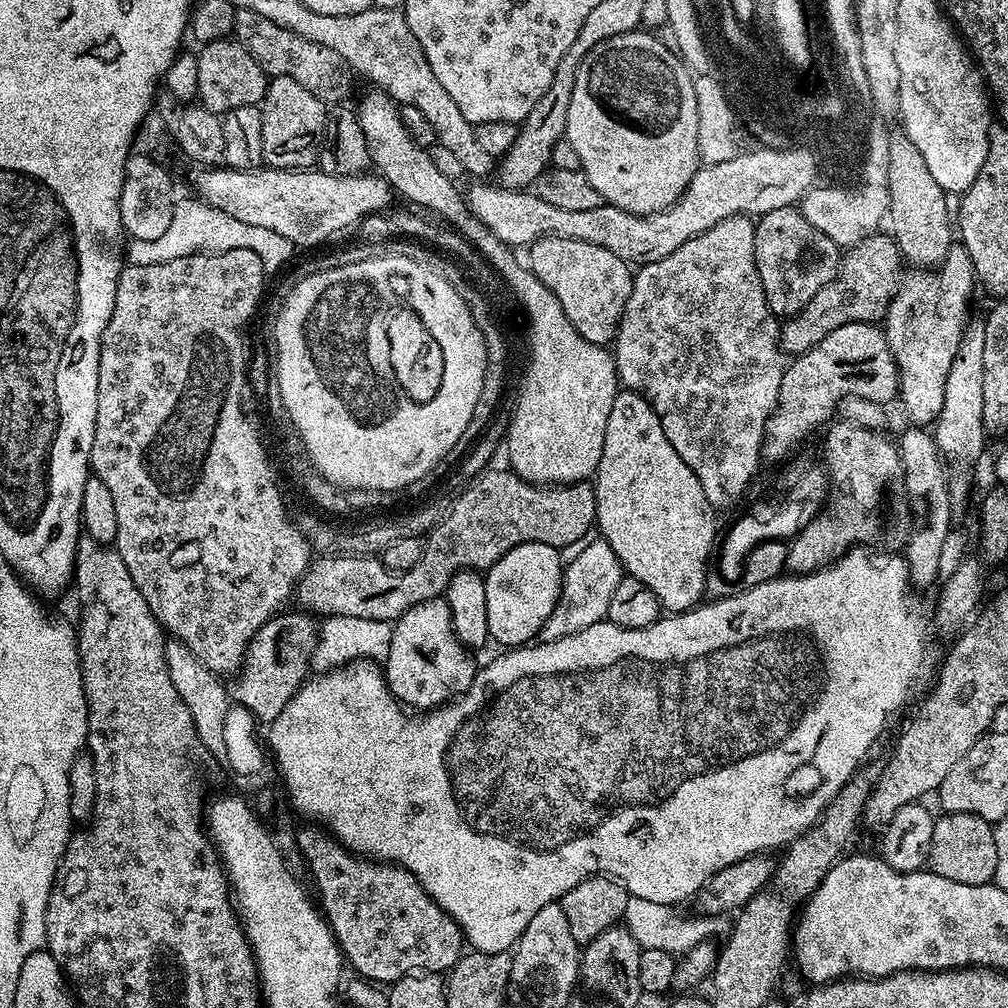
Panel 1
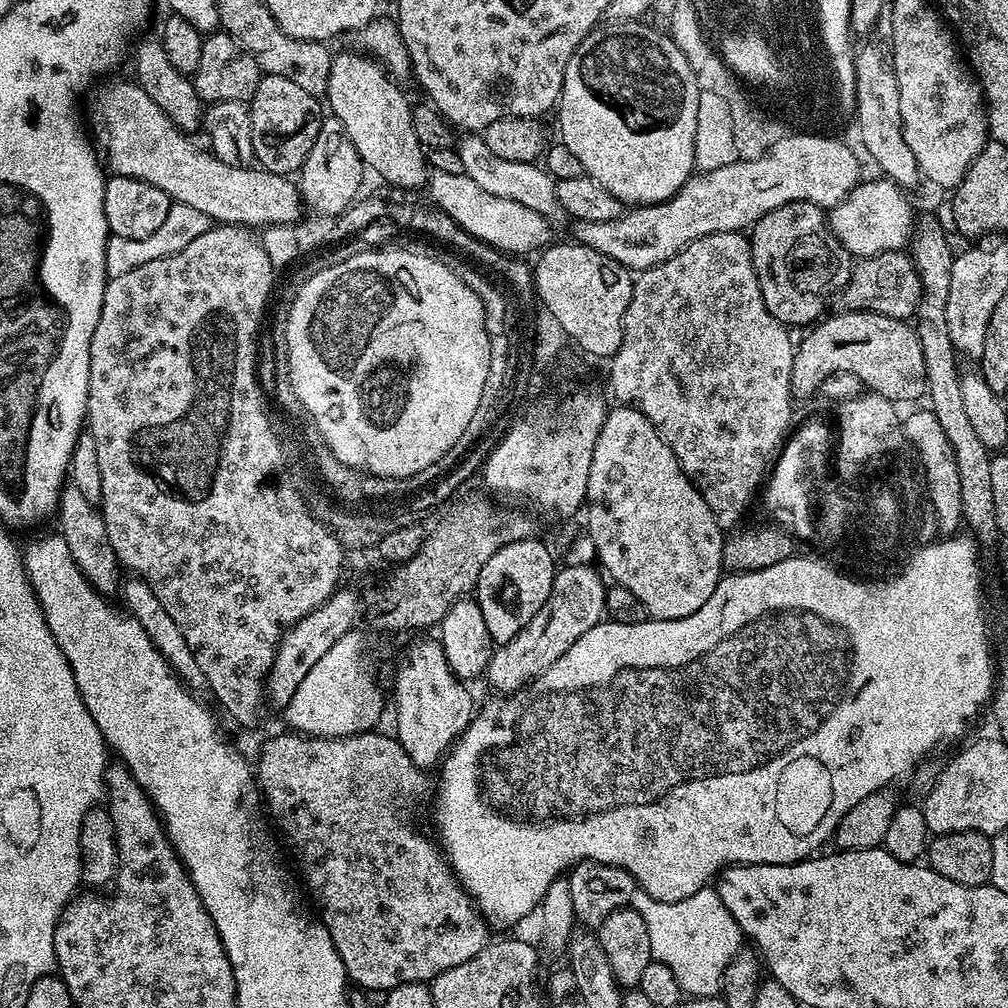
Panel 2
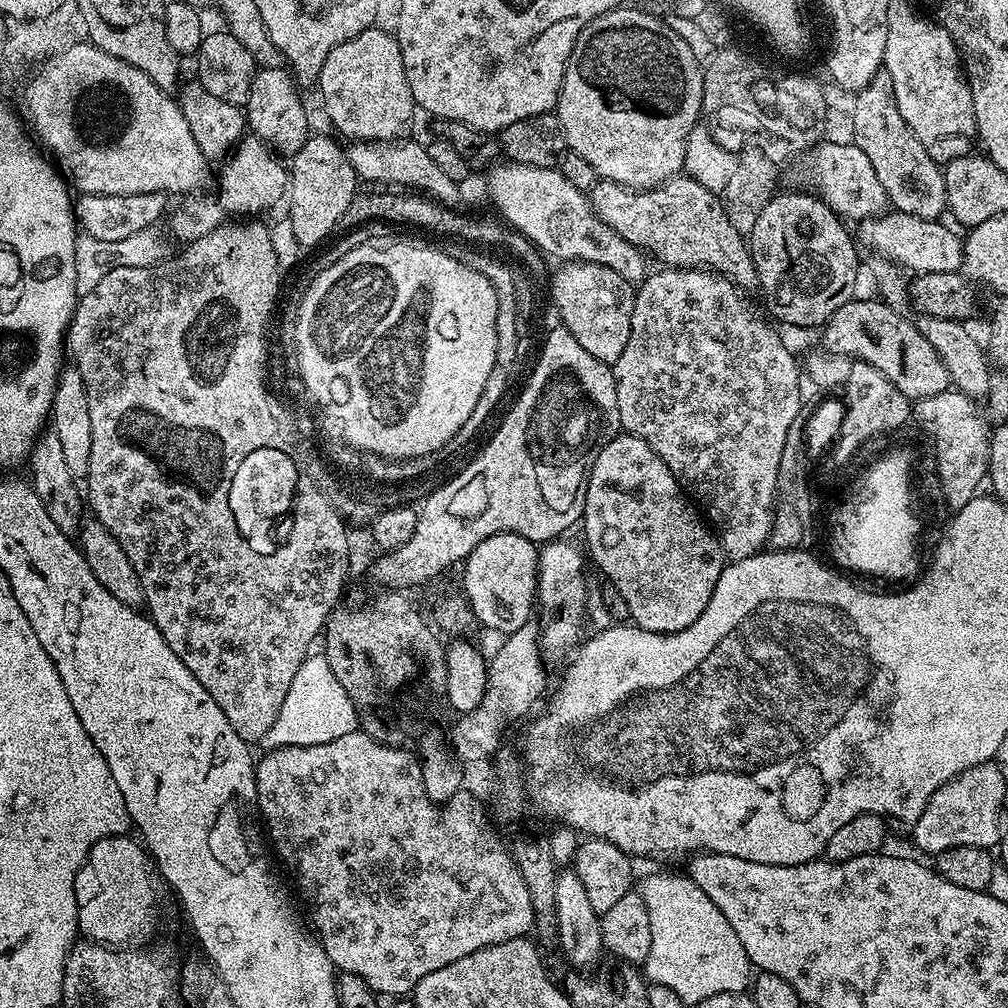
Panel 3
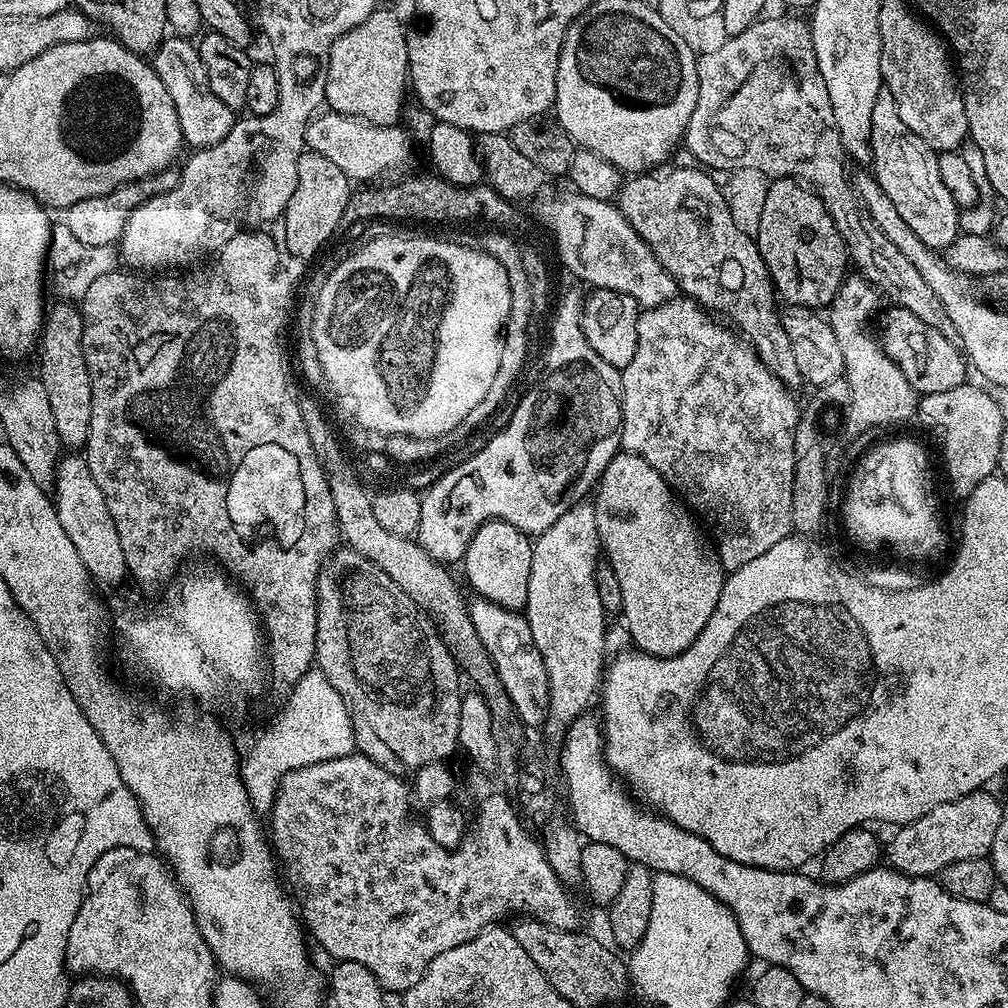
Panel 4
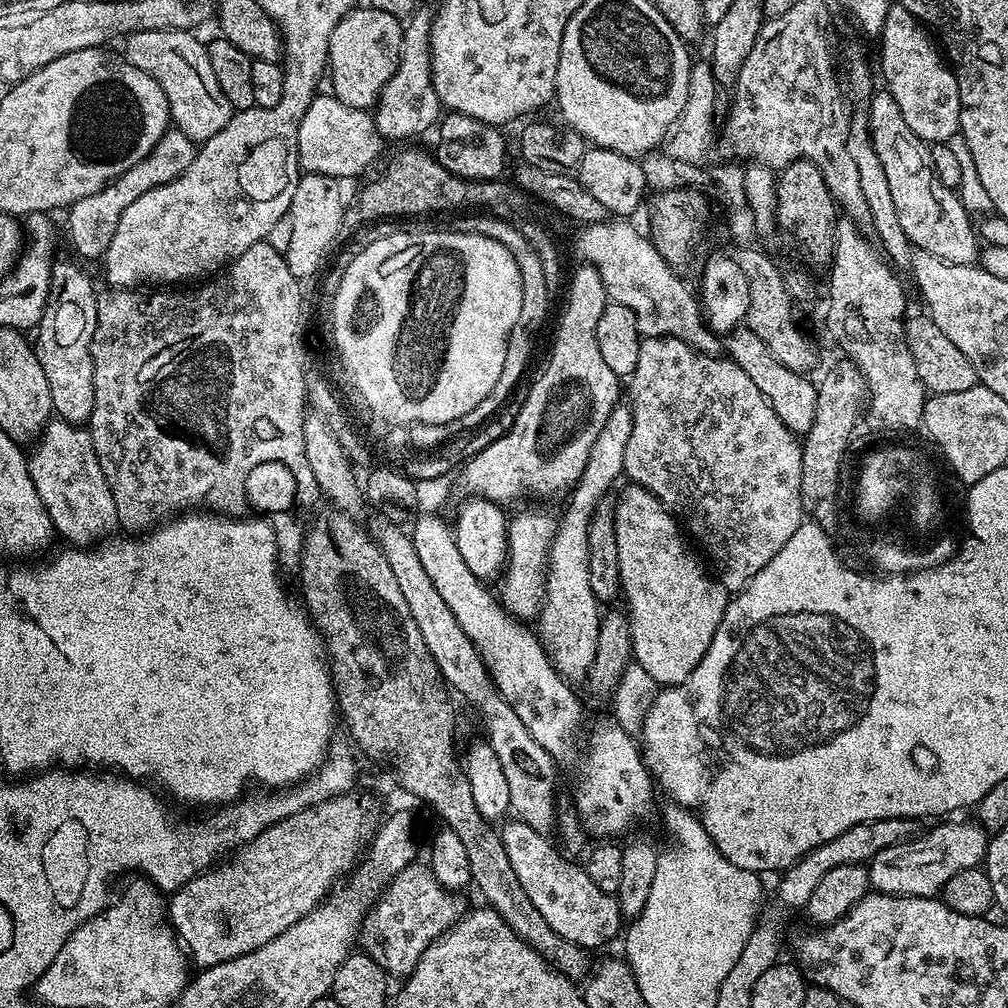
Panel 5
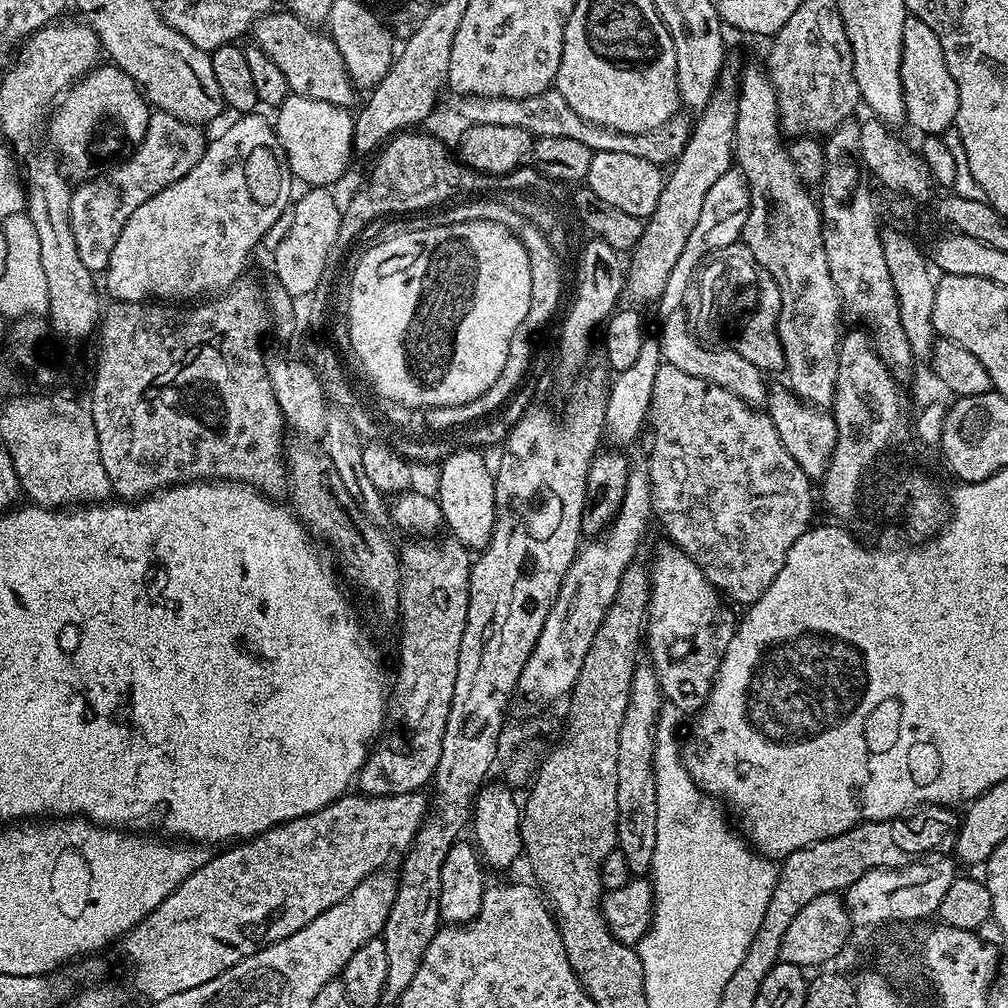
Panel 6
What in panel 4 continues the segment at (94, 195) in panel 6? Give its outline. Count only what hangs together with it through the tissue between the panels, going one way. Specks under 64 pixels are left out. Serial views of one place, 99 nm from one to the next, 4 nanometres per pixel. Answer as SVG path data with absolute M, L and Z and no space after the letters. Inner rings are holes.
M179 167L163 168L161 172L156 172L152 176L123 184L121 188L105 196L86 198L86 202L74 202L74 206L63 209L62 223L68 227L70 234L74 234L74 238L78 238L78 242L82 242L87 248L90 246L113 246L124 233L126 222L134 214L134 210L138 210L140 206L155 196L161 196L174 190L174 186L178 186L179 181Z

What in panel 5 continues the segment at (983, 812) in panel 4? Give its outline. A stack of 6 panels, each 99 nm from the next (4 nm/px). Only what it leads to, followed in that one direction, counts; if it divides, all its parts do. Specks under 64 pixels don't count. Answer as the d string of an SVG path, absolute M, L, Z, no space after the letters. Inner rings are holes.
M960 818L933 823L936 825L921 836L913 835L878 850L867 865L869 885L875 891L895 896L936 896L943 893L946 882L950 882L958 870L977 867L988 851L989 833L979 823L956 819Z

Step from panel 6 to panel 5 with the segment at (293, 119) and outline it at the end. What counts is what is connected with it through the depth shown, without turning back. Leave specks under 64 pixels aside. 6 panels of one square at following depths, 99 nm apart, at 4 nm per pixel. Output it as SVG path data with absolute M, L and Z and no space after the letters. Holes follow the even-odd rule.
M331 94L317 95L298 126L298 154L304 172L337 178L356 176L379 158L380 144L382 137L376 131L373 113L363 108L346 106Z

